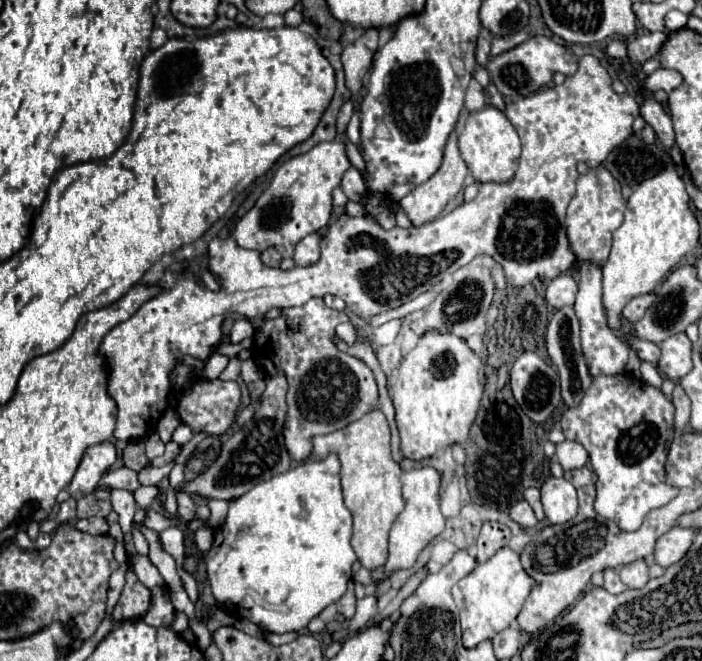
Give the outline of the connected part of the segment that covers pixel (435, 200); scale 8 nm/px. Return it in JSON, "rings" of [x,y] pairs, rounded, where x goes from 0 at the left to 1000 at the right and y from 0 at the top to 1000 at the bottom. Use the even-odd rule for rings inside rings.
{"rings":[[[650,198],[638,207],[638,216],[635,216],[635,225],[632,225],[632,244],[627,250],[627,256],[601,280],[595,280],[584,295],[578,295],[575,301],[570,301],[570,313],[575,316],[575,322],[581,325],[581,331],[587,334],[590,343],[598,343],[598,340],[607,340],[613,334],[618,334],[627,319],[635,313],[635,307],[650,298],[650,292],[661,283],[661,268],[667,262],[667,253],[652,228],[652,204]]]}

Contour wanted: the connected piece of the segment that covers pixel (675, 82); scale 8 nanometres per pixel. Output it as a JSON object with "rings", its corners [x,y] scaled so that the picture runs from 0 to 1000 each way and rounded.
{"rings":[[[934,104],[923,120],[920,120],[920,138],[923,141],[932,141],[932,138],[940,138],[946,135],[949,141],[963,135],[969,129],[972,116],[963,110],[963,107],[954,107],[954,104]]]}

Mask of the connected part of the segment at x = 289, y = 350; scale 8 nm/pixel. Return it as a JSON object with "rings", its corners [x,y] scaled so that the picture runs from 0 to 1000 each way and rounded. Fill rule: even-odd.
{"rings":[[[442,452],[430,464],[405,467],[399,483],[376,483],[373,495],[362,501],[359,543],[365,546],[365,552],[376,561],[379,570],[393,570],[399,564],[410,573],[410,628],[405,640],[405,664],[407,679],[419,697],[430,697],[442,688],[444,661],[490,649],[493,643],[510,637],[516,628],[538,616],[538,585],[524,552],[516,543],[484,531],[476,519],[476,498],[487,486],[499,486],[490,470],[464,464],[459,452]]]}

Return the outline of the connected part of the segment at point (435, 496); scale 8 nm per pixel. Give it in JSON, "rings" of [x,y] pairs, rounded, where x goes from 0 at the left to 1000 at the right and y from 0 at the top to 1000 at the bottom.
{"rings":[[[598,707],[573,716],[573,746],[578,767],[564,782],[558,800],[556,800],[556,843],[547,858],[530,864],[533,879],[541,879],[553,873],[561,861],[581,861],[593,852],[598,834],[632,803],[632,779],[627,773],[627,731],[630,719],[618,707]]]}

